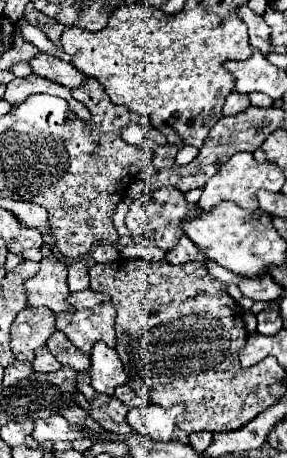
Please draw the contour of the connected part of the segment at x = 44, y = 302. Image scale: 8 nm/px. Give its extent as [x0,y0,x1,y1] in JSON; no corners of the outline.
[23,246,73,314]

